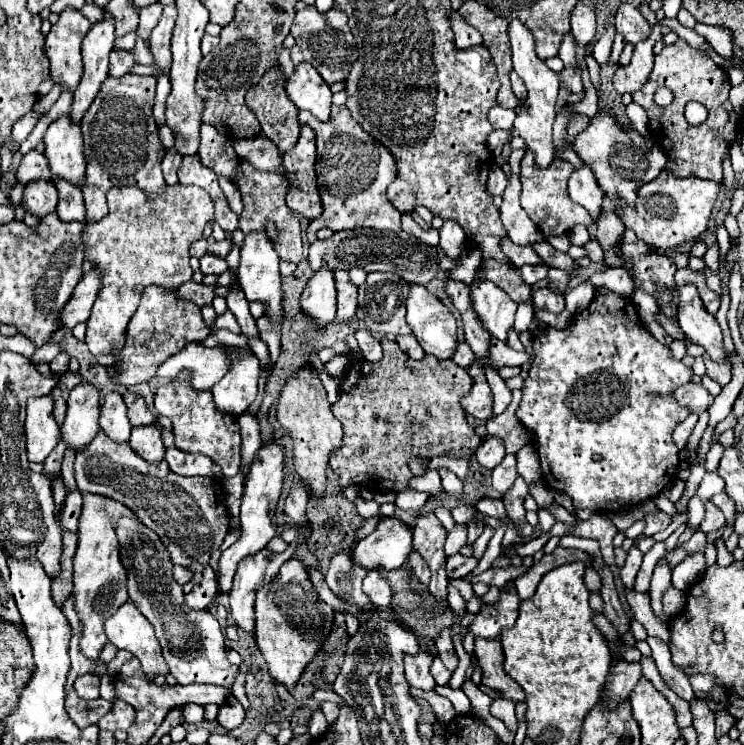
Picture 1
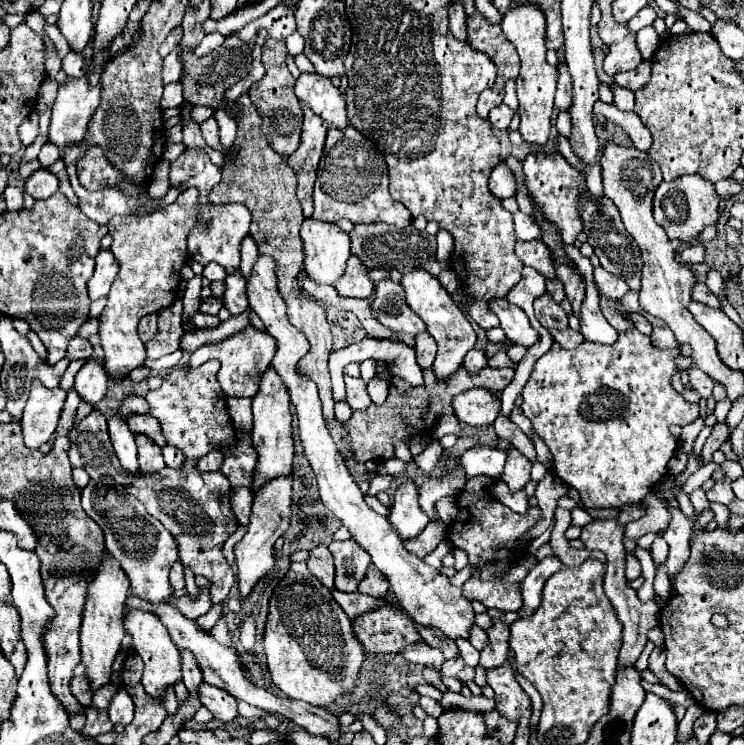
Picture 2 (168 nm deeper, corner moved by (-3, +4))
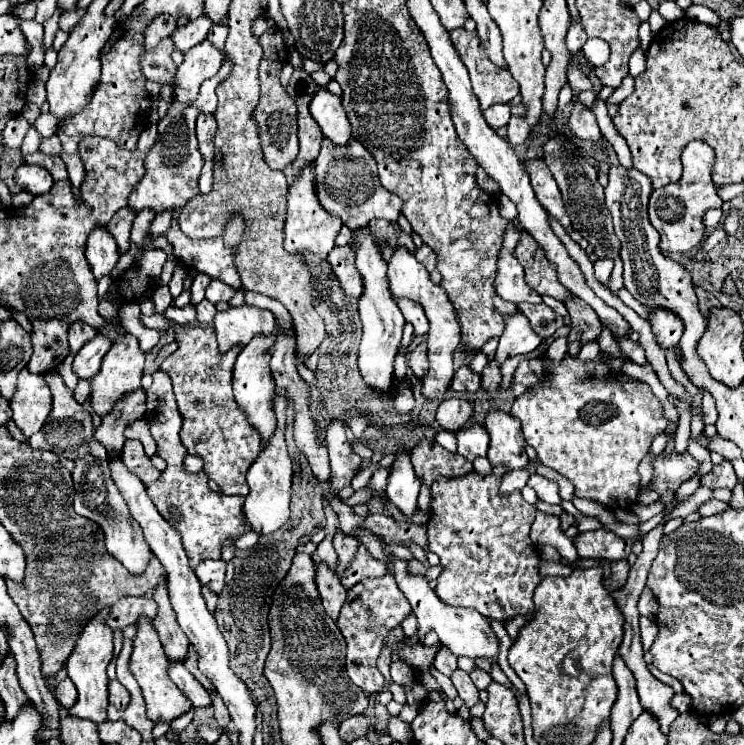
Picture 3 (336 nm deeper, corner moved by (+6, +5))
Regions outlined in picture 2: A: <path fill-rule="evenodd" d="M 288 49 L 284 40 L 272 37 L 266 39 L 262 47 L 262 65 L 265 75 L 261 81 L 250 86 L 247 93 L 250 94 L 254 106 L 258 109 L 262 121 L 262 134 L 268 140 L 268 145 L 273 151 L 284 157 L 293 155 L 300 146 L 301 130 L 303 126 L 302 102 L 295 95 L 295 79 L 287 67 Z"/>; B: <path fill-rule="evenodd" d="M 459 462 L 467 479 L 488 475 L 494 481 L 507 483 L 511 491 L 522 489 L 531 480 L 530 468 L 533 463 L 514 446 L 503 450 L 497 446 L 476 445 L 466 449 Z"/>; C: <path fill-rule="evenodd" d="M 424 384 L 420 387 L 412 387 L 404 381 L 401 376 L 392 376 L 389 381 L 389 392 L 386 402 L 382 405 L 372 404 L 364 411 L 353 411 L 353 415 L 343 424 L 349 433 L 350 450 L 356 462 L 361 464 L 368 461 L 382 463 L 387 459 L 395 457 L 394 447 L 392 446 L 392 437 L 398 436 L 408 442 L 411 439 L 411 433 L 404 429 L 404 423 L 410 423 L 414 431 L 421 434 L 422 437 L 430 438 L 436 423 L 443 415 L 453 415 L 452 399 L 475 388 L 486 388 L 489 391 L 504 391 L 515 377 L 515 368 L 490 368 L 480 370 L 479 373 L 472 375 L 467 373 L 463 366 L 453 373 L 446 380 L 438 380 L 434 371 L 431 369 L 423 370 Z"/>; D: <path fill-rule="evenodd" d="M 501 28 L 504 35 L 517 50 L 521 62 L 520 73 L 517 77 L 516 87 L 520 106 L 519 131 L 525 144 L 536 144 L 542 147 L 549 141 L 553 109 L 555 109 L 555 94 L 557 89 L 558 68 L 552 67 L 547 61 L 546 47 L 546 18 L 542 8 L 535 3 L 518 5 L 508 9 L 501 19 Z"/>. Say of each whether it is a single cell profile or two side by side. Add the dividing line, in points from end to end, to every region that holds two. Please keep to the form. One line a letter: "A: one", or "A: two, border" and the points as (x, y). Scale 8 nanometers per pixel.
A: one
B: two, border (505, 450), (506, 458), (499, 479)
C: one
D: one

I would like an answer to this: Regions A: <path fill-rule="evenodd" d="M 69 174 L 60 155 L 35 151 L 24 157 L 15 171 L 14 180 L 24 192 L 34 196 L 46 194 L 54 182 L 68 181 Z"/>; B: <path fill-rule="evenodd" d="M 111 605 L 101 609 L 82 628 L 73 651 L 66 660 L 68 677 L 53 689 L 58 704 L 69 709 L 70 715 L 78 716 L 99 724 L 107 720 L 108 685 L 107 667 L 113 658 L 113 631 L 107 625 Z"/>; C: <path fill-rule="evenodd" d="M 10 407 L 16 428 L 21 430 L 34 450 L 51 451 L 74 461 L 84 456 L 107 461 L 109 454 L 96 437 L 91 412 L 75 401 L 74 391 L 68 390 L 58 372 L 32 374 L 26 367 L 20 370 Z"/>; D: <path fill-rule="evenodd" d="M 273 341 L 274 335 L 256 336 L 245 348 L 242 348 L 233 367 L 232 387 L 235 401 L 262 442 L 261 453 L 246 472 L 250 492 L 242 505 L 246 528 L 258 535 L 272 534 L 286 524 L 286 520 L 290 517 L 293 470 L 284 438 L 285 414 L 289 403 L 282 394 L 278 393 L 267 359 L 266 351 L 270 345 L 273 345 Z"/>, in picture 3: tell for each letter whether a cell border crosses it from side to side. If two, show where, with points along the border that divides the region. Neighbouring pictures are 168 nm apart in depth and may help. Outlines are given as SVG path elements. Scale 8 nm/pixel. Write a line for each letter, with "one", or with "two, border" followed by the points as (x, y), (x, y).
A: two, border (24, 160), (26, 163), (43, 167), (54, 181)
B: two, border (68, 677), (77, 693), (76, 700), (69, 709)
C: two, border (43, 374), (43, 379), (51, 392), (51, 407), (43, 426), (28, 439)
D: two, border (277, 392), (273, 400), (276, 426), (268, 442), (262, 447)

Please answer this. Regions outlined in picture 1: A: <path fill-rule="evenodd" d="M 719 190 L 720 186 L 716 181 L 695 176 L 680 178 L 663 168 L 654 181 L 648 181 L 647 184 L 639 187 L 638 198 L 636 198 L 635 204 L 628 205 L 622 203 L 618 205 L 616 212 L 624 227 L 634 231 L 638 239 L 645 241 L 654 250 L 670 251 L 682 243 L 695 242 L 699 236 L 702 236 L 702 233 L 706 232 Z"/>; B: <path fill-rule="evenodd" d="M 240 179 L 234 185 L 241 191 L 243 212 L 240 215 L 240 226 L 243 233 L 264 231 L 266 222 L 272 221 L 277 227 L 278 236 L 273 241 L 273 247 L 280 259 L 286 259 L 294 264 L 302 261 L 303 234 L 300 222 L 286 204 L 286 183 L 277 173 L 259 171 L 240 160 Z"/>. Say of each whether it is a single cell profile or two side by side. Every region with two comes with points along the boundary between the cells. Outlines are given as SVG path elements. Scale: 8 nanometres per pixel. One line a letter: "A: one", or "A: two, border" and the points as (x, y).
A: one
B: one

